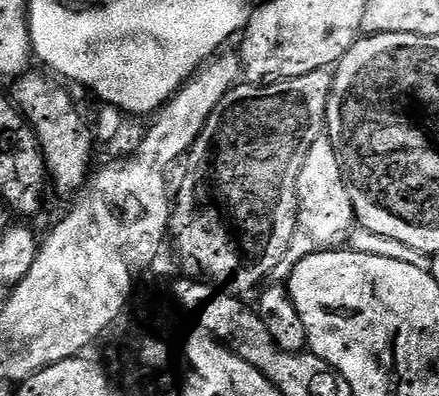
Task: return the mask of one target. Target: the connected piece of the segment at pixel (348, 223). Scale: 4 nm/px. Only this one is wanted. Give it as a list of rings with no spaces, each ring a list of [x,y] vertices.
[[[329,136],[316,139],[312,148],[308,148],[304,164],[300,167],[300,176],[296,180],[296,192],[303,231],[307,230],[316,241],[322,242],[318,244],[342,244],[349,239],[356,226],[354,205],[352,196],[348,196],[340,160]]]

